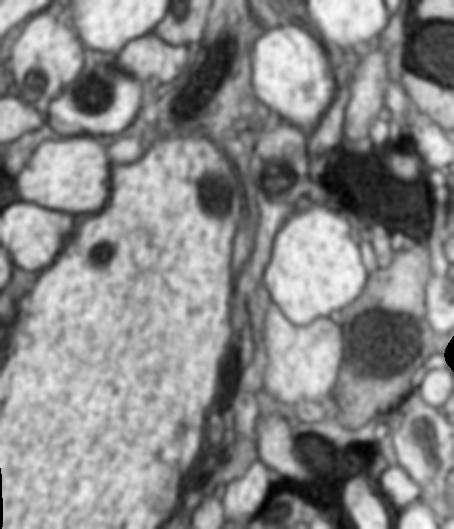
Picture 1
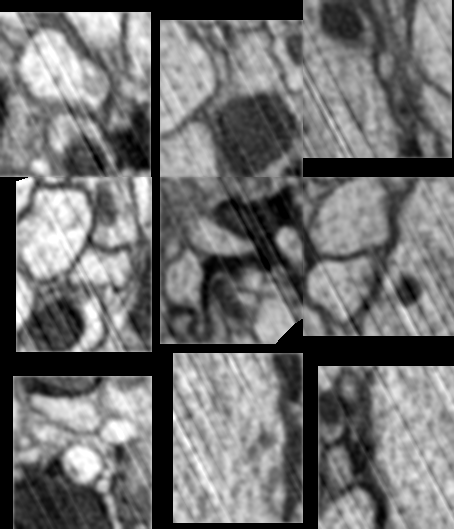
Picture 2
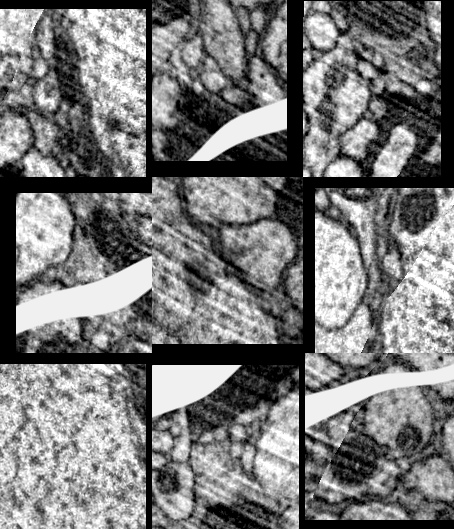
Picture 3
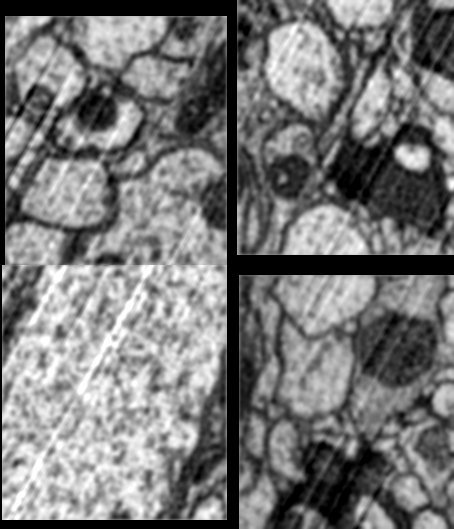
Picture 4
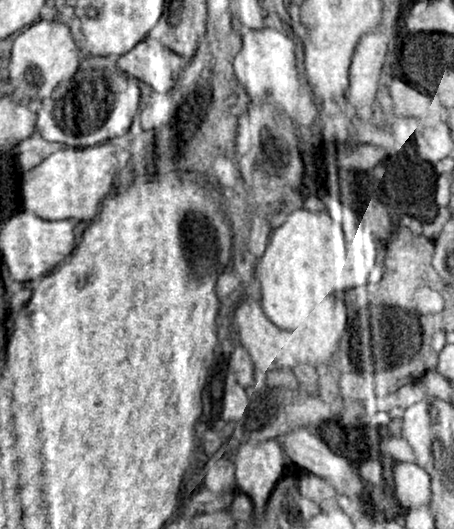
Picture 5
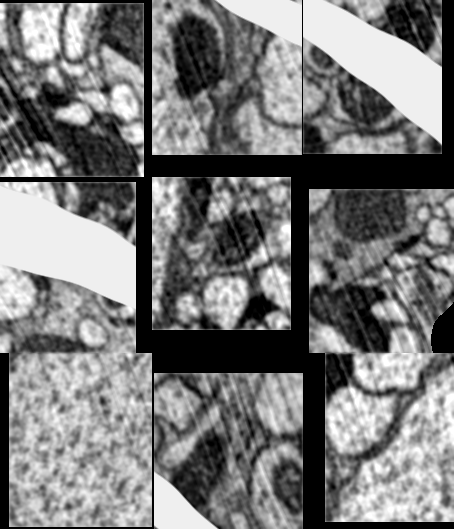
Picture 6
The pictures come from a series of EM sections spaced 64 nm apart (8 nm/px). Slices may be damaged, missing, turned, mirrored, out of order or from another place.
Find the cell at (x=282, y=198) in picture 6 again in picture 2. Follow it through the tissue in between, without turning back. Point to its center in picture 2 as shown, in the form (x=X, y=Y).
(x=207, y=182)

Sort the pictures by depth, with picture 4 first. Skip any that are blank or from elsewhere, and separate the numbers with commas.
4, 1, 3, 2, 5, 6

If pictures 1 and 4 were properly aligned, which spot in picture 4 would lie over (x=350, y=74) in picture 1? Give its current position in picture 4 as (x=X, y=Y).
(x=360, y=64)

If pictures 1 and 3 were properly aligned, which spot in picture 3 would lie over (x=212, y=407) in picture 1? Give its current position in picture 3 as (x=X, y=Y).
(x=81, y=97)

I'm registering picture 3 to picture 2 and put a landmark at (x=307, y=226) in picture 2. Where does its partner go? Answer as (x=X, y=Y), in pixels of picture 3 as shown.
(x=269, y=182)

